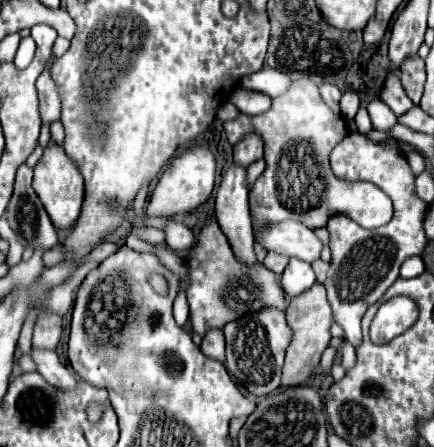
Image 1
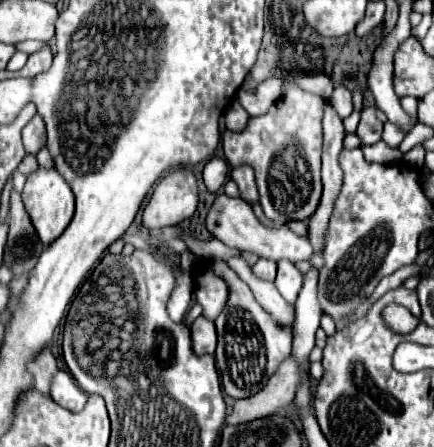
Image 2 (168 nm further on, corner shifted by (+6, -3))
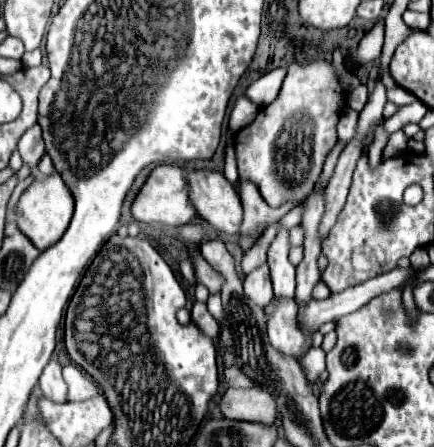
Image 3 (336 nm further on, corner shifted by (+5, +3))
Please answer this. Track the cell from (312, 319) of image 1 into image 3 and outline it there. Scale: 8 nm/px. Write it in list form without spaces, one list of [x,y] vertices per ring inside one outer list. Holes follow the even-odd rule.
[[[227,388],[219,402],[223,418],[243,420],[243,422],[263,422],[263,426],[273,424],[277,416],[275,400],[269,392],[259,388]]]

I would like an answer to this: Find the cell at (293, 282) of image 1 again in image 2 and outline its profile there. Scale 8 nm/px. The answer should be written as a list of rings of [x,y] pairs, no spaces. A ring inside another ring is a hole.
[[[286,260],[278,262],[278,276],[274,284],[286,302],[294,304],[294,300],[298,298],[298,292],[302,290],[302,280],[304,280],[302,272],[292,262],[286,262]]]

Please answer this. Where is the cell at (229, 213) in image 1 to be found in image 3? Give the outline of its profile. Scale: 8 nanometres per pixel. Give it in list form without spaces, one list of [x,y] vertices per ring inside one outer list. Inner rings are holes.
[[[277,300],[277,310],[273,312],[269,324],[267,324],[267,334],[271,338],[271,346],[279,350],[281,354],[287,354],[291,358],[299,358],[299,350],[303,350],[303,334],[299,332],[295,324],[297,316],[297,306],[295,300]]]

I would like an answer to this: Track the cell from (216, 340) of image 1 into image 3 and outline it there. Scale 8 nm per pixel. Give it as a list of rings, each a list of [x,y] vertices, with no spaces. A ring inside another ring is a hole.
[[[195,302],[195,304],[193,304],[191,318],[193,318],[193,324],[197,324],[207,336],[217,338],[217,334],[219,334],[219,324],[217,324],[217,320],[209,314],[209,310],[207,310],[207,306],[205,306],[203,302]]]

